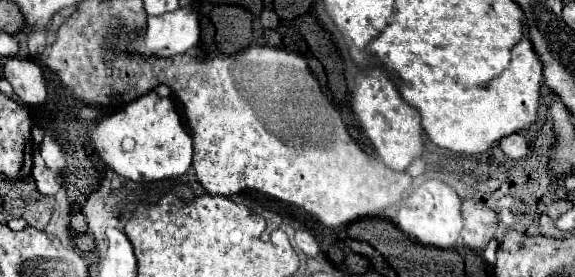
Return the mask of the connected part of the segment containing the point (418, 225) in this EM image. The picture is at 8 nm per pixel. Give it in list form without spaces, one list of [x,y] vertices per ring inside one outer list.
[[[438,179],[424,181],[400,205],[396,225],[408,237],[416,239],[418,243],[424,243],[424,245],[430,245],[430,247],[436,247],[436,249],[458,249],[458,245],[462,243],[462,227],[464,227],[462,199],[458,197],[458,193],[450,185],[446,185]]]

